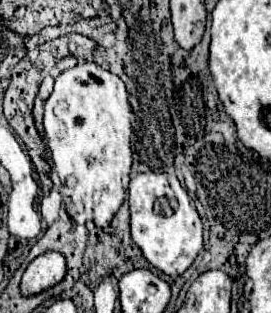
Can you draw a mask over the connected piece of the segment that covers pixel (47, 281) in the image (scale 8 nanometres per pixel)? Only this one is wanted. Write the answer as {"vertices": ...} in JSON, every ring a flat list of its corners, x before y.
{"vertices":[[47,251,39,257,35,257,29,267,23,273,21,279,21,295,33,297,35,293,41,293,49,287,55,287,65,277,65,259,61,253]]}

